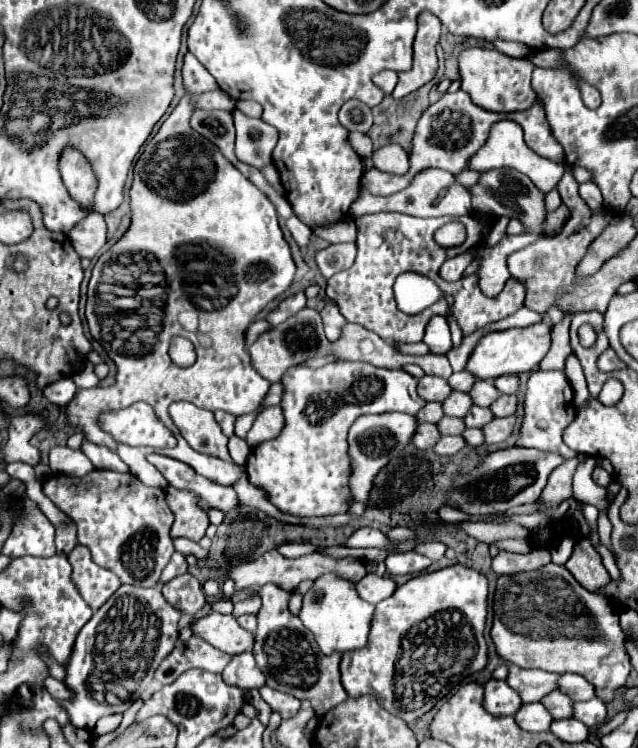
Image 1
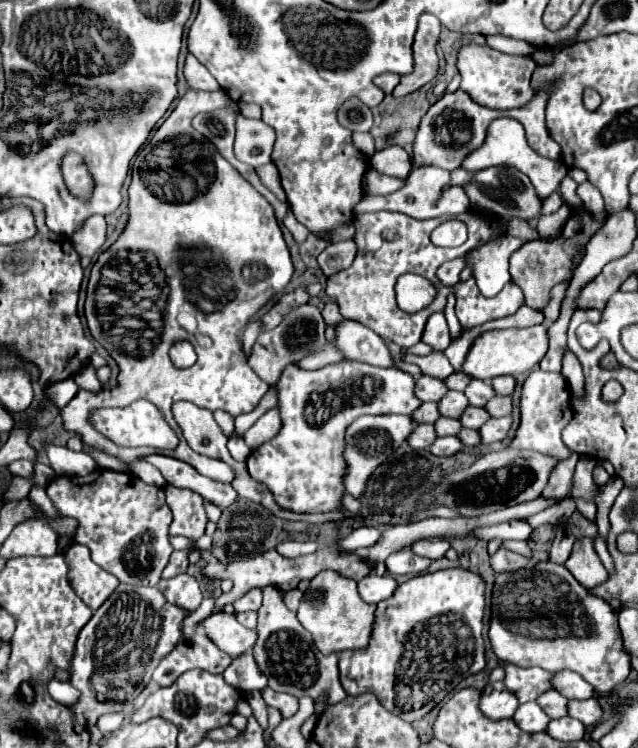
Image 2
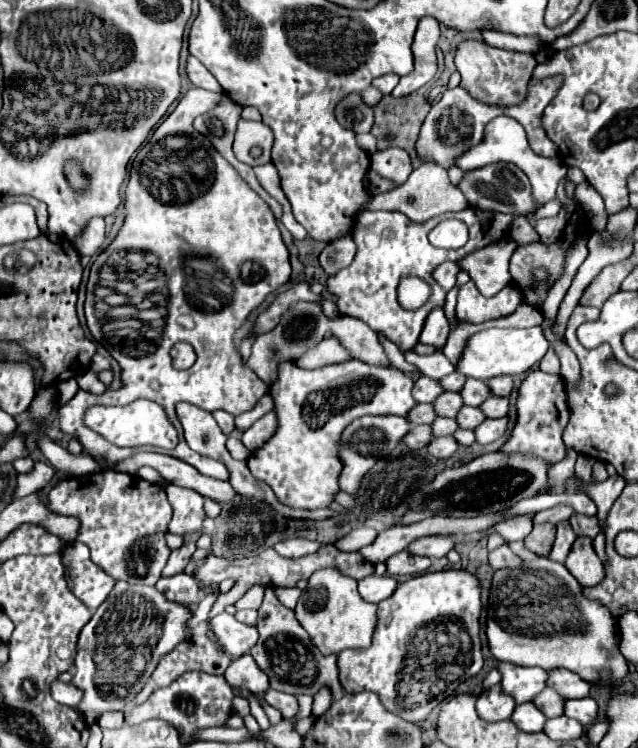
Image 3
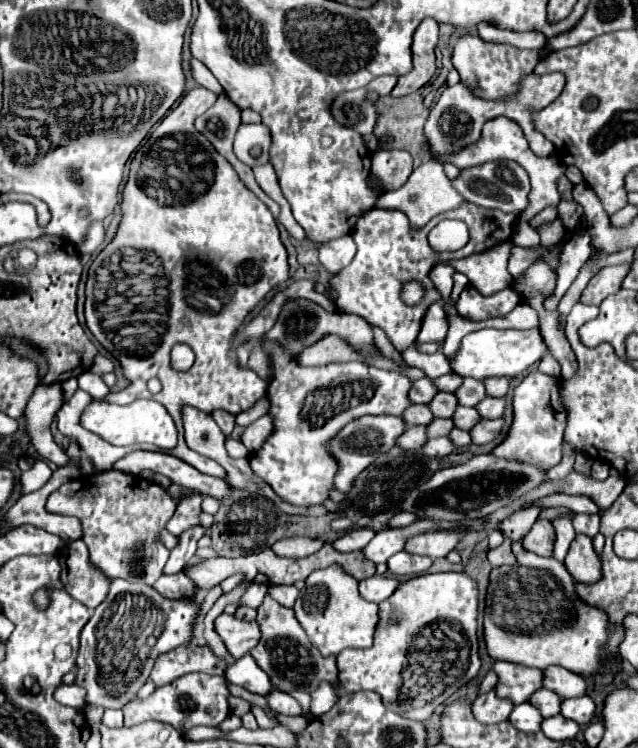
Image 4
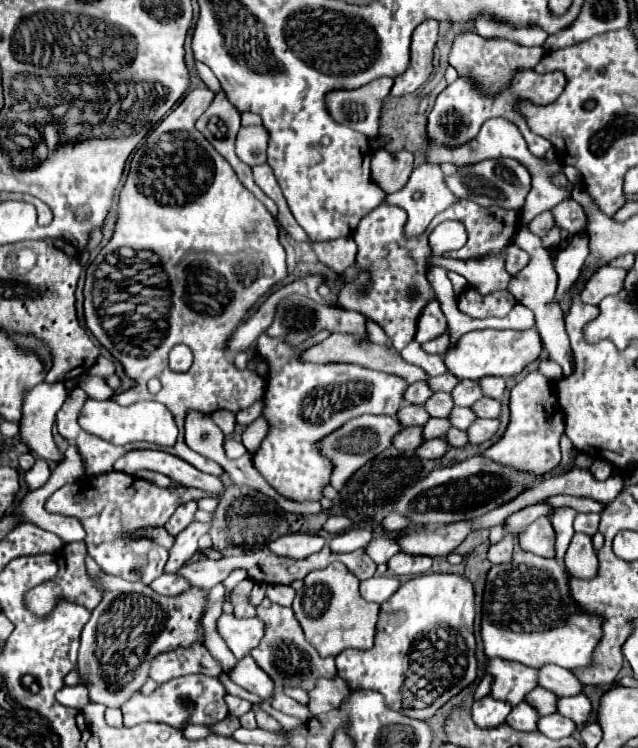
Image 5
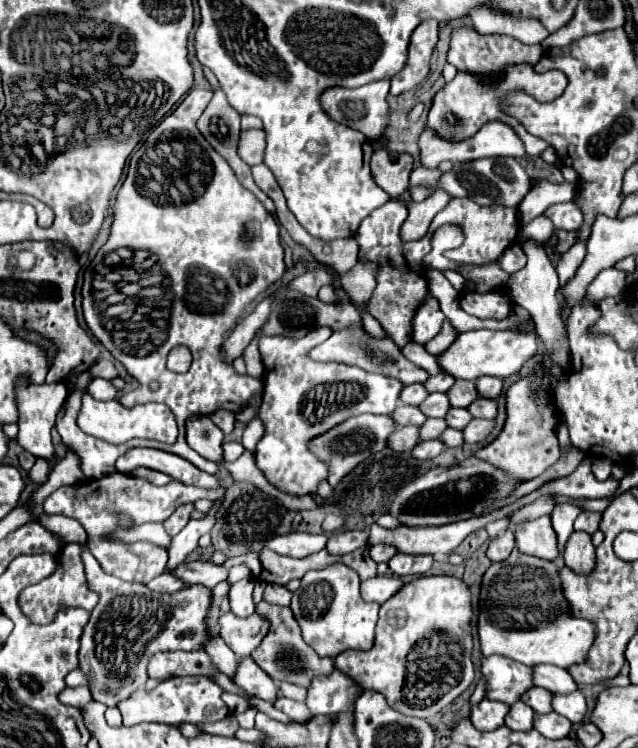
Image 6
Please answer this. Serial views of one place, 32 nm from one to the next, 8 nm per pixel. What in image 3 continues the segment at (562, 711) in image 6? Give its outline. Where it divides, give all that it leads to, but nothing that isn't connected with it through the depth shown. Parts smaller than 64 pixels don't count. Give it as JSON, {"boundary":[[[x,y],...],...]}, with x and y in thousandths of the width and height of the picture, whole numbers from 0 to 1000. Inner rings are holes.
{"boundary":[[[922,930],[922,933],[903,933],[903,936],[887,936],[884,939],[884,955],[890,960],[906,963],[915,973],[922,973],[934,957],[937,957],[937,944],[934,939]]]}

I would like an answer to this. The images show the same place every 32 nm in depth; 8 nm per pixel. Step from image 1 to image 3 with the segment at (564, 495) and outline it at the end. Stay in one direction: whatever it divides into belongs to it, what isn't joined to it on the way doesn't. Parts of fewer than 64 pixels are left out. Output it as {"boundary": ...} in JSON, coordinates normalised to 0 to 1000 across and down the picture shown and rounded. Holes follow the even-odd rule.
{"boundary":[[[890,599],[884,615],[862,623],[859,642],[862,642],[865,658],[871,658],[871,660],[884,658],[884,644],[900,634],[900,618],[903,618],[903,604],[897,604],[897,599]]]}

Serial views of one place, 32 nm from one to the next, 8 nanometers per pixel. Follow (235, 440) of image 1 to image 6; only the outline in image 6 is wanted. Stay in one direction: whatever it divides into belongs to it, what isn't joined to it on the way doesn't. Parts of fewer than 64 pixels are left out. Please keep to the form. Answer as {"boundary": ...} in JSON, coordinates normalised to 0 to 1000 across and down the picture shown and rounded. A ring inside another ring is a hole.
{"boundary":[[[354,591],[354,594],[351,594],[351,615],[354,615],[354,618],[373,615],[379,604],[382,604],[382,596],[379,596],[376,591]]]}

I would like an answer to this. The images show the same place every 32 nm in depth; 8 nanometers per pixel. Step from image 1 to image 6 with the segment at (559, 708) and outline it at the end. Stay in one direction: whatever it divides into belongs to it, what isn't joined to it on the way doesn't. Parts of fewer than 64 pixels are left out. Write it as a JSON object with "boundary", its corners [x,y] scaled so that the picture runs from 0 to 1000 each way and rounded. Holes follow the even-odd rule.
{"boundary":[[[840,917],[828,920],[828,925],[821,925],[821,930],[815,930],[815,936],[821,941],[828,941],[840,955],[856,955],[856,952],[865,949],[862,947],[862,933],[865,933],[865,928],[859,922],[840,920]]]}

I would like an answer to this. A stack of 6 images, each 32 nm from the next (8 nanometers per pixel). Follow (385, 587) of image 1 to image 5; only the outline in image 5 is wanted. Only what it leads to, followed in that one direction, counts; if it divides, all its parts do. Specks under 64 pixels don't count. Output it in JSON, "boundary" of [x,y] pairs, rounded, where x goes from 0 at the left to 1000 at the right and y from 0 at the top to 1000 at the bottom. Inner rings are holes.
{"boundary":[[[583,770],[564,778],[564,794],[577,805],[599,807],[627,786],[627,775],[618,770]]]}

